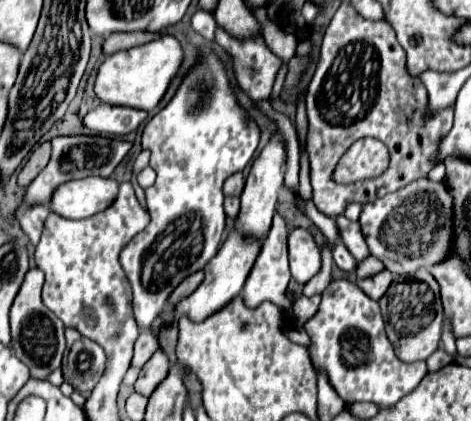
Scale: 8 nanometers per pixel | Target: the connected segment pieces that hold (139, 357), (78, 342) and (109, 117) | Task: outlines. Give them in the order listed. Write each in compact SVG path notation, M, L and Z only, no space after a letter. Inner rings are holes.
M142 331L136 339L136 347L134 347L134 359L132 365L134 367L142 367L152 355L154 351L158 351L160 347L160 339L156 337L156 333L152 331Z
M66 329L66 339L68 351L62 361L64 381L68 381L76 391L88 395L106 369L106 353L98 343L88 341L74 329Z
M100 103L96 109L86 113L82 123L84 127L100 135L126 135L130 131L136 131L144 119L146 111Z

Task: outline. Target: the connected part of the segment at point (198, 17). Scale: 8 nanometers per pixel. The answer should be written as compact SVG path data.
M198 9L198 11L192 15L190 25L192 25L192 29L194 29L196 33L200 33L206 41L214 41L216 23L214 23L212 13L208 13L208 11L204 11L204 9Z

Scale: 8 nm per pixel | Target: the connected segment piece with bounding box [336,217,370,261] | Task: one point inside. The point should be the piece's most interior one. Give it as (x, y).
(351, 235)

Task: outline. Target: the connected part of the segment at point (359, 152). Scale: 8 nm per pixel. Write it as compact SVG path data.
M378 139L356 141L338 161L332 179L336 183L354 183L380 177L388 169L388 149Z

